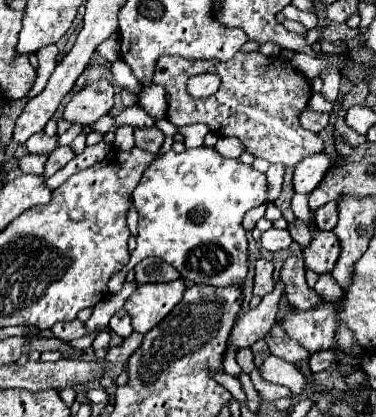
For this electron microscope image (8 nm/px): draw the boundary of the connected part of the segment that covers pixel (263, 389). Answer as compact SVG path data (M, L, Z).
M255 368L253 372L251 372L251 380L253 380L253 384L255 384L255 390L265 398L265 400L279 400L279 398L289 398L291 396L291 392L285 388L285 386L275 386L275 384L271 384L271 382L265 382L263 378L261 378L261 372Z

